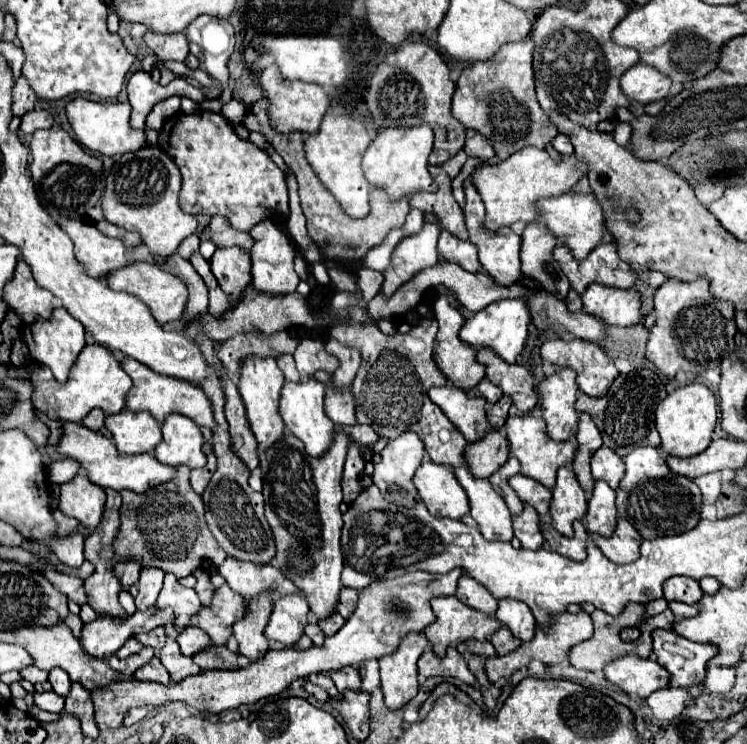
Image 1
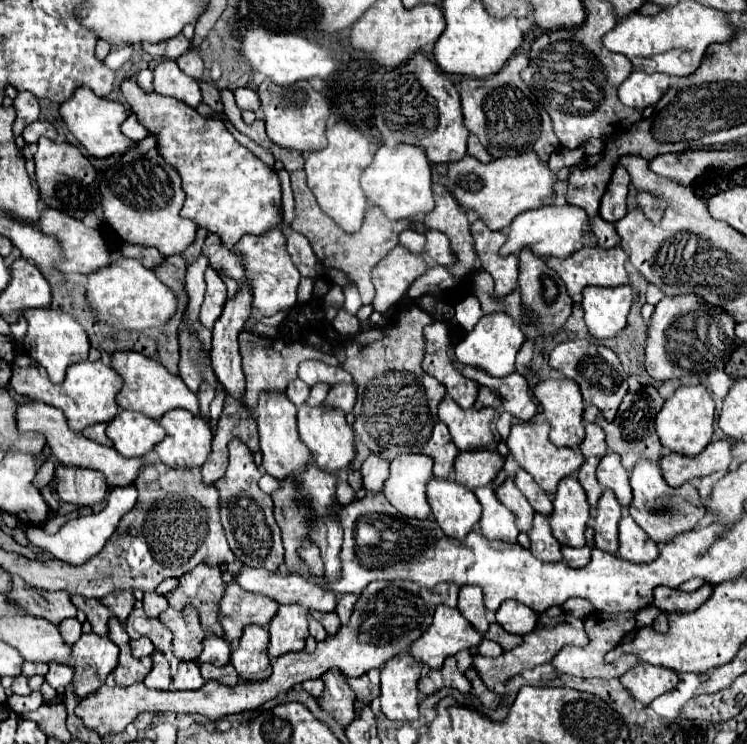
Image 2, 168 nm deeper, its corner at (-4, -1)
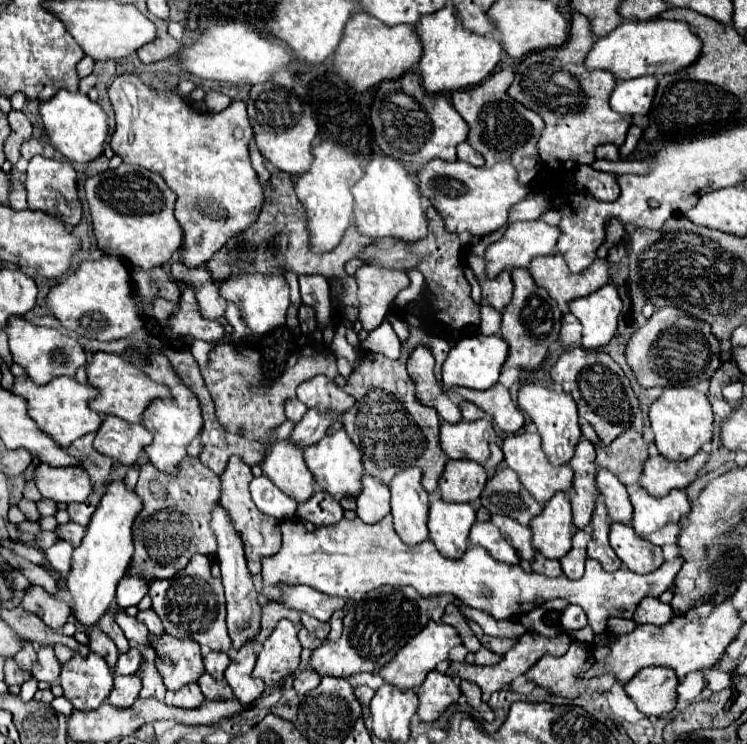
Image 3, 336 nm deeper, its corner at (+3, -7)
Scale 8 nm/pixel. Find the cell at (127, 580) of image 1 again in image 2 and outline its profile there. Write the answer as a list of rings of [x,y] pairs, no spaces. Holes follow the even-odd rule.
[[[131,589],[113,591],[113,593],[109,593],[107,597],[103,597],[103,605],[105,605],[121,623],[127,621],[127,615],[131,613],[133,603],[135,603],[135,597],[133,597],[133,591],[131,591]]]

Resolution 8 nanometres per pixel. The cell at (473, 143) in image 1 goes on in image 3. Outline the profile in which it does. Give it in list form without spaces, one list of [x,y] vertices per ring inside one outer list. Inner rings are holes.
[[[460,143],[458,145],[458,159],[466,161],[466,163],[470,163],[474,167],[482,167],[484,165],[484,159],[468,143]]]

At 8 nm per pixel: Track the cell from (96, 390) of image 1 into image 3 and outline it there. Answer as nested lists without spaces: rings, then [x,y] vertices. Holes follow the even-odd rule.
[[[16,377],[10,391],[28,401],[28,415],[40,425],[42,431],[52,435],[56,443],[60,443],[64,449],[78,437],[98,431],[102,425],[102,415],[90,409],[90,401],[98,395],[98,389],[94,389],[88,383],[80,383],[76,377],[56,377],[52,379],[52,383],[42,387],[34,385],[28,377]]]

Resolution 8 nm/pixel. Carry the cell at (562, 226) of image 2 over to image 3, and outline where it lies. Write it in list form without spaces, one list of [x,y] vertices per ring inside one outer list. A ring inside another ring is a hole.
[[[542,219],[536,221],[516,221],[510,223],[502,235],[500,241],[490,245],[486,249],[486,275],[496,277],[504,269],[514,269],[514,267],[528,267],[528,263],[538,257],[538,255],[552,255],[556,251],[556,241],[560,237],[560,227],[548,225]]]

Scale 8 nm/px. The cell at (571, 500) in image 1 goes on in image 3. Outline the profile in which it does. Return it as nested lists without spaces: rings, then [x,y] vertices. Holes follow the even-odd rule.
[[[558,491],[542,513],[532,519],[532,545],[536,551],[542,551],[548,559],[564,557],[572,547],[574,523],[572,523],[572,505],[566,491]]]

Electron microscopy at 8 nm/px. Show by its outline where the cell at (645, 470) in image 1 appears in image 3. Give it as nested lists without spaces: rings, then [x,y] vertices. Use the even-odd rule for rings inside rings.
[[[636,485],[630,491],[630,501],[634,507],[632,527],[642,539],[658,547],[678,543],[680,521],[690,513],[690,501],[684,491],[676,489],[666,497],[652,497],[644,487]]]

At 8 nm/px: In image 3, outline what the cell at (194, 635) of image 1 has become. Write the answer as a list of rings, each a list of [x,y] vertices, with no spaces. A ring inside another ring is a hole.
[[[210,651],[208,655],[204,655],[206,673],[210,673],[214,679],[222,679],[224,677],[224,671],[226,671],[228,663],[230,663],[230,659],[222,651]]]

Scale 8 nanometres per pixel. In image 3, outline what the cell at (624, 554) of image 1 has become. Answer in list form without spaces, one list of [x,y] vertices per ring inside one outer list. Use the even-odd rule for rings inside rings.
[[[628,523],[610,525],[610,545],[620,557],[622,565],[634,573],[652,573],[664,563],[662,549],[640,539]]]

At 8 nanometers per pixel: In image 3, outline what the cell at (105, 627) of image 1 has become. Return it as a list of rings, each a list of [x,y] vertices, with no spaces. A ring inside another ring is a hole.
[[[92,651],[88,655],[74,653],[74,657],[62,665],[60,685],[64,689],[64,697],[74,705],[74,709],[96,709],[112,691],[112,669],[108,667],[108,663],[104,663],[104,659],[100,659],[100,655]]]

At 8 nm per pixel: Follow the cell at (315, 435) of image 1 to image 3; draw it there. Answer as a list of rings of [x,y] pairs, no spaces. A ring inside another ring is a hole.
[[[338,429],[330,435],[326,435],[324,439],[320,439],[320,443],[302,447],[304,451],[304,461],[308,465],[308,469],[312,471],[316,483],[328,491],[330,495],[358,495],[362,485],[360,485],[360,477],[364,475],[364,467],[362,467],[362,455],[356,449],[356,445],[348,439],[344,429]]]

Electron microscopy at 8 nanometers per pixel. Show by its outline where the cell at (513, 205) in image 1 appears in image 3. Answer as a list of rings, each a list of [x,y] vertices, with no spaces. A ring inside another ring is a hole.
[[[432,159],[418,171],[420,193],[430,199],[452,233],[470,231],[472,235],[490,235],[508,223],[510,209],[524,201],[528,187],[518,183],[518,171],[512,163],[496,163],[494,167],[472,167],[464,161],[444,163]]]

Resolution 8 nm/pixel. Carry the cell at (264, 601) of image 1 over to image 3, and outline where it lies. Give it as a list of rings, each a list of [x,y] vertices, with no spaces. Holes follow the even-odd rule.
[[[244,643],[244,645],[238,649],[236,657],[230,661],[230,665],[228,665],[226,673],[224,673],[228,685],[230,685],[232,691],[234,691],[234,697],[236,697],[242,705],[254,703],[254,701],[262,695],[262,691],[264,691],[264,687],[266,687],[266,683],[264,683],[262,679],[252,677],[254,663],[256,663],[254,647],[252,647],[252,643]]]

